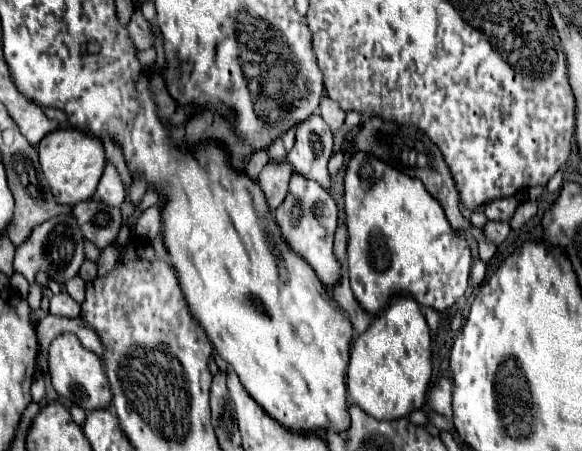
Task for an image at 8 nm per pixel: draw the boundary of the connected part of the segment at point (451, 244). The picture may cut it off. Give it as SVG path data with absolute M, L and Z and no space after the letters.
M358 152L346 168L344 186L350 286L360 306L370 314L380 314L392 296L408 294L422 306L430 306L438 312L452 308L470 286L470 248L468 240L450 228L442 206L424 190L424 184L416 178L408 178L384 160L380 162L380 158L372 154Z

